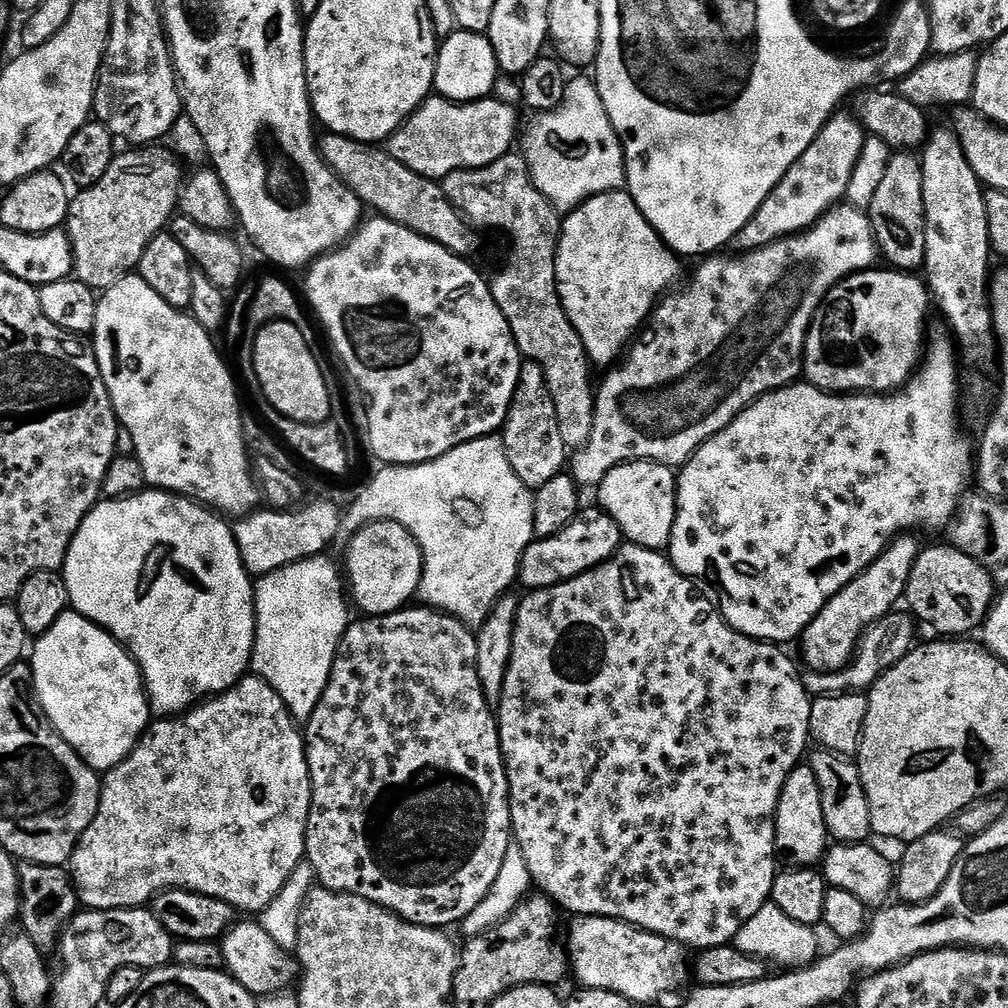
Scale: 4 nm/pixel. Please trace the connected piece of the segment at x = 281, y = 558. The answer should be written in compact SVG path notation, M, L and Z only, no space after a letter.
M312 500L306 504L299 510L264 506L249 512L247 516L239 517L232 524L232 533L249 576L259 578L284 564L293 564L329 551L328 543L340 532L341 509L339 512L328 500Z

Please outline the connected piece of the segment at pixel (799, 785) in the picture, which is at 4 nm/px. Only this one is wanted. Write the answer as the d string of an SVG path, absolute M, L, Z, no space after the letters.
M804 762L796 765L782 786L776 807L776 850L781 857L789 856L793 865L810 868L823 861L830 847L826 818L822 814L822 794L814 770Z

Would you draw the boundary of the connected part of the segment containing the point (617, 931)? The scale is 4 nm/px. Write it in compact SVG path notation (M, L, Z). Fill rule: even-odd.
M578 916L571 922L573 924L568 928L568 940L566 939L568 963L571 975L576 975L583 987L622 994L622 998L626 998L633 1005L652 1004L659 996L674 991L680 984L684 967L687 964L689 967L690 960L684 957L685 945L678 944L675 940L667 940L664 936L636 928L633 924L611 920L605 916Z

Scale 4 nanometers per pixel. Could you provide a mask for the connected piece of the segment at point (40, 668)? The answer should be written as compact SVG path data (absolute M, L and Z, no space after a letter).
M71 610L61 613L54 624L39 633L35 640L36 645L30 648L31 682L44 715L60 737L97 773L104 774L118 767L150 727L150 701L139 666L105 628Z

